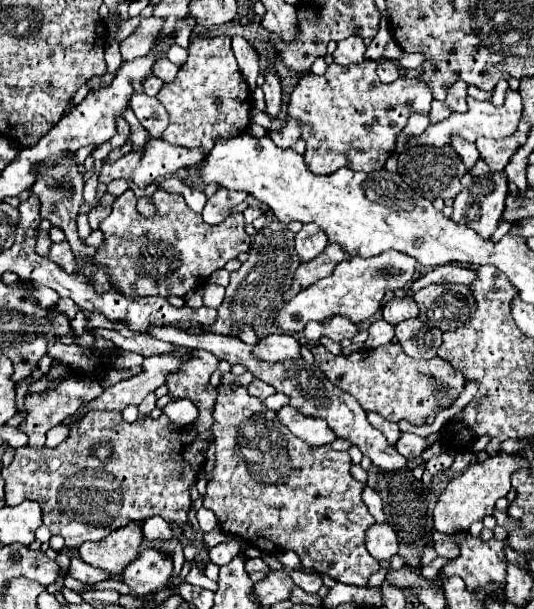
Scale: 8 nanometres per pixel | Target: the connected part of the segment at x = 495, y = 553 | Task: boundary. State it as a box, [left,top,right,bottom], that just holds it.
[441,530,507,592]

